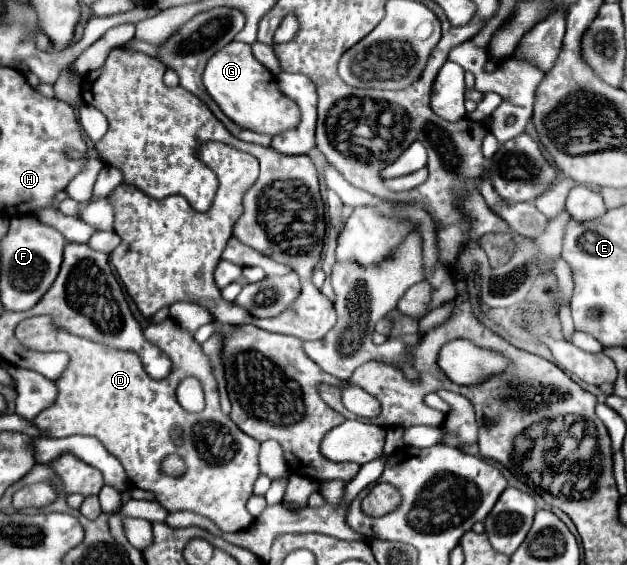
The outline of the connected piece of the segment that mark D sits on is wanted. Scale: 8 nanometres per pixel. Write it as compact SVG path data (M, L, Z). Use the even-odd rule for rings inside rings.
M48 316L20 322L16 338L28 349L38 348L40 352L58 350L70 356L64 374L54 380L58 388L54 404L44 408L32 422L48 438L74 434L96 436L104 448L120 460L130 484L152 492L168 512L190 510L204 514L224 532L246 530L252 524L254 518L246 510L246 500L250 498L252 486L260 474L260 442L244 434L232 418L220 410L210 364L200 346L192 344L192 334L188 330L180 328L170 318L160 324L150 324L144 330L144 338L164 350L172 360L172 372L164 380L152 380L144 372L136 352L112 350L104 344L56 330ZM192 358L202 358L202 368L192 368ZM186 376L198 378L204 386L206 408L200 414L188 414L176 402L174 390ZM176 440L182 440L184 444L178 446ZM170 454L178 454L186 462L188 472L180 476L164 474L162 462Z

